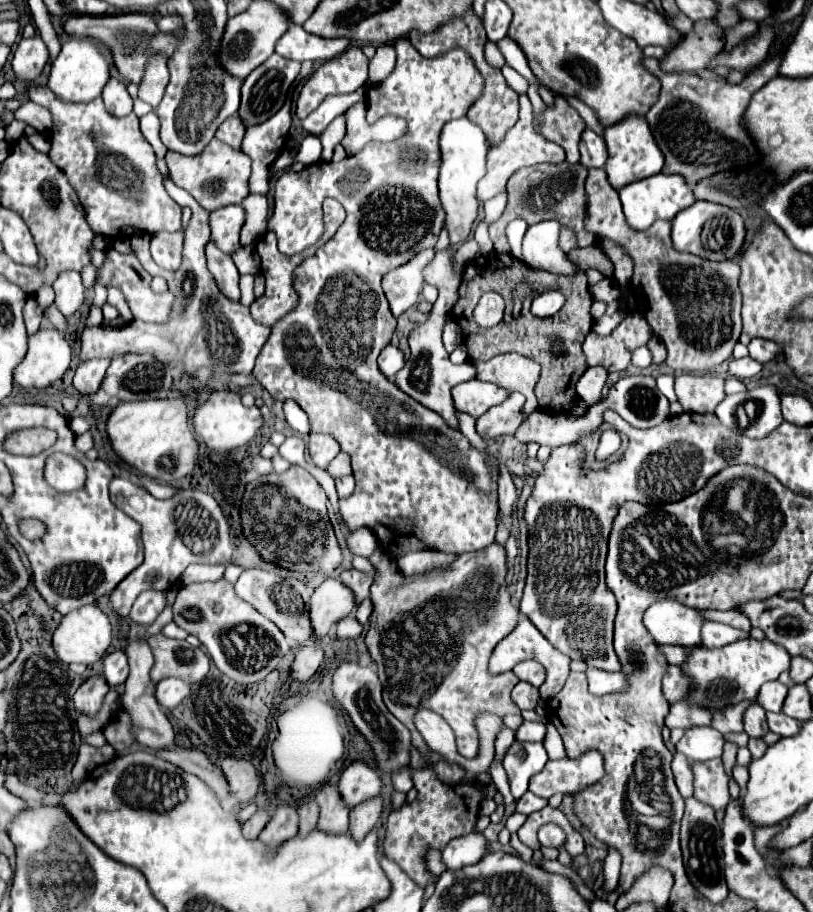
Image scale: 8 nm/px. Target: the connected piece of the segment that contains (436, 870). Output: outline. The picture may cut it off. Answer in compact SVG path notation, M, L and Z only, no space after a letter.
M436 850L428 852L428 856L426 856L426 866L428 866L428 870L430 870L434 876L440 876L440 874L446 870L446 864L442 862L442 854L436 852Z

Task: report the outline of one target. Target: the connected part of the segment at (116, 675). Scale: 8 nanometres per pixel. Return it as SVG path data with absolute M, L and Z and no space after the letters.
M122 650L106 654L102 662L104 662L102 672L104 672L104 678L110 686L118 686L118 684L126 682L126 678L128 678L128 660L126 660L126 654Z

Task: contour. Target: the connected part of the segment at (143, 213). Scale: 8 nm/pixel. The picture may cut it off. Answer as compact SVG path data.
M32 84L28 92L30 100L36 104L42 104L48 108L54 116L54 128L52 128L52 150L50 150L50 160L66 174L68 182L80 196L80 204L86 214L86 222L96 234L102 236L112 236L118 238L130 230L138 232L178 232L182 228L182 208L168 196L164 182L162 182L162 172L156 166L156 156L148 140L142 136L138 128L138 116L130 114L126 118L112 118L106 108L102 98L96 98L88 104L60 104L56 96L48 92L46 86Z

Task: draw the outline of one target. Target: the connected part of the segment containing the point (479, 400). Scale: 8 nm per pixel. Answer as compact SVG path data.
M478 378L466 380L462 384L458 384L456 388L452 388L452 398L454 398L454 408L458 412L470 414L472 418L482 416L490 406L500 404L502 400L506 400L510 394L502 388L498 388L496 384L490 382L482 382Z

